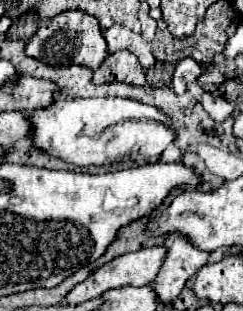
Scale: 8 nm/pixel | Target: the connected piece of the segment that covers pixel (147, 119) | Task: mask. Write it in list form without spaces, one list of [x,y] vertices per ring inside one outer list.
[[[60,98],[44,110],[30,112],[28,118],[32,118],[32,128],[34,128],[32,142],[38,148],[46,150],[52,156],[64,158],[66,162],[76,166],[104,166],[104,164],[136,160],[136,158],[156,162],[162,156],[168,144],[174,142],[176,128],[168,126],[166,122],[154,120],[154,110],[158,108],[142,104],[138,100],[126,100],[126,98]]]

